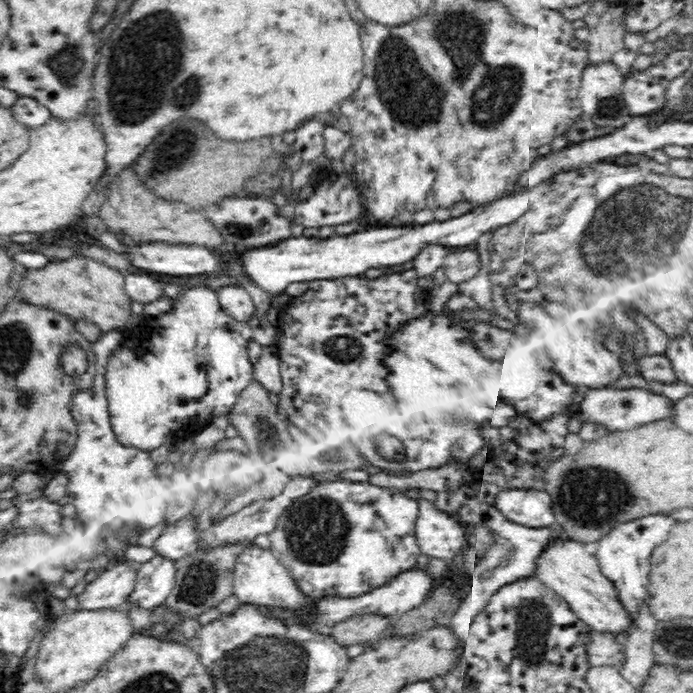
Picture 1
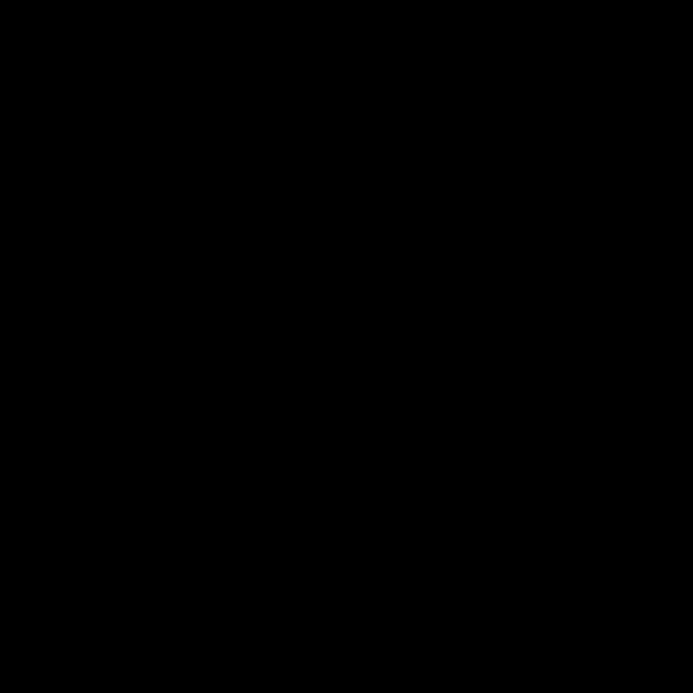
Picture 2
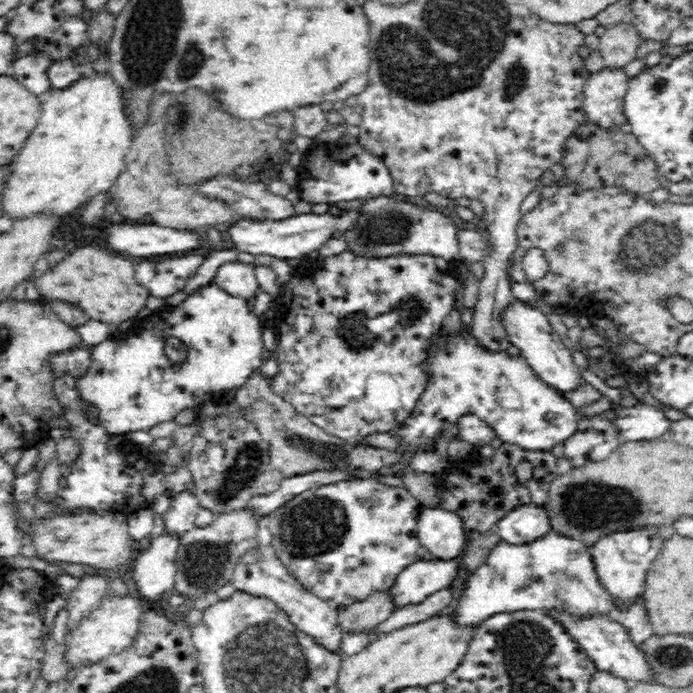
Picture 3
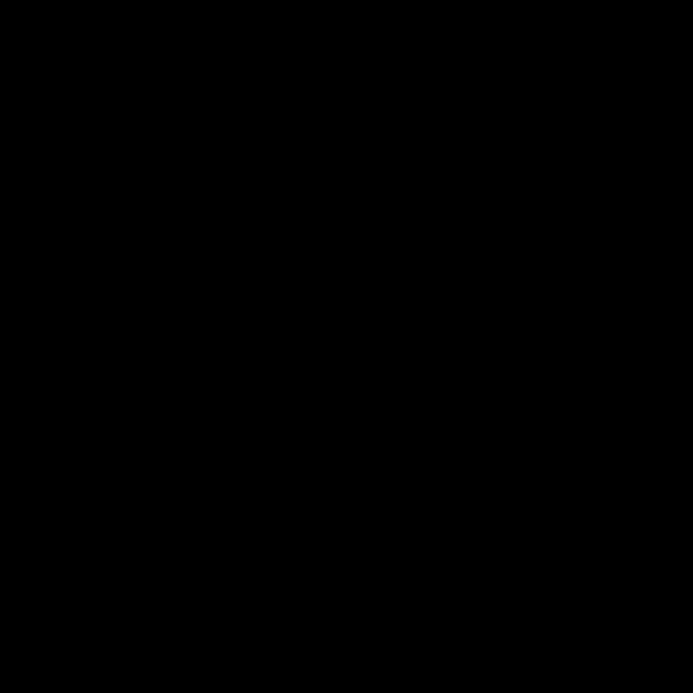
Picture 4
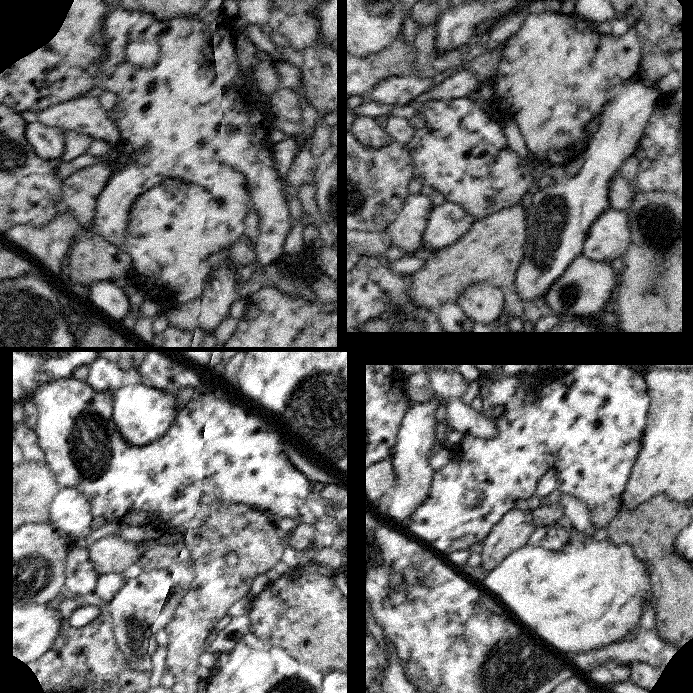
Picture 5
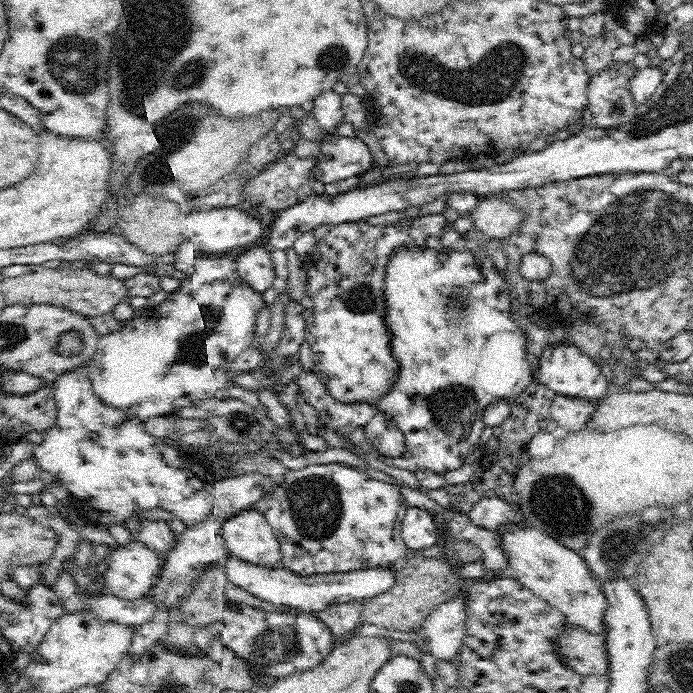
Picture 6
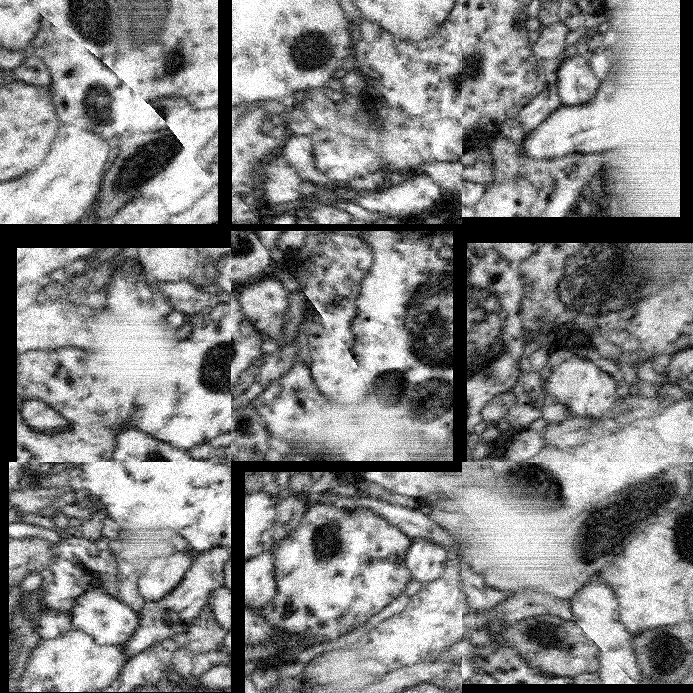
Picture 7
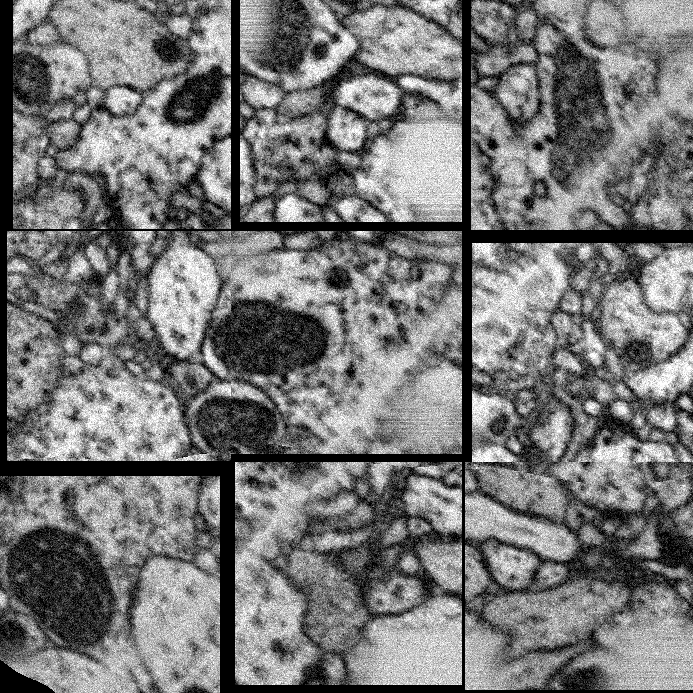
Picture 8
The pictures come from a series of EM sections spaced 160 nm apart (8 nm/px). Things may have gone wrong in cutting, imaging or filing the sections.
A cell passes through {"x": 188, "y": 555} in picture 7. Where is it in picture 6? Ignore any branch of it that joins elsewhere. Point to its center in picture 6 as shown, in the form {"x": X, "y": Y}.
{"x": 132, "y": 568}

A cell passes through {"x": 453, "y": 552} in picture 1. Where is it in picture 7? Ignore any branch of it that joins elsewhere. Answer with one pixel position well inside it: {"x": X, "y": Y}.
{"x": 426, "y": 561}

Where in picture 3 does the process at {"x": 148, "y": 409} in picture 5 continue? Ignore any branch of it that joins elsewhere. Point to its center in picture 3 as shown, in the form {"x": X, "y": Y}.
{"x": 462, "y": 377}

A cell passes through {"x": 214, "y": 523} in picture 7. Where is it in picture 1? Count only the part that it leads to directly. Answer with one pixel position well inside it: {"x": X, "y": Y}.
{"x": 117, "y": 491}

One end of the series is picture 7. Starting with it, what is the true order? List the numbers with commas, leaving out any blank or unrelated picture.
7, 6, 1, 3, 8, 5

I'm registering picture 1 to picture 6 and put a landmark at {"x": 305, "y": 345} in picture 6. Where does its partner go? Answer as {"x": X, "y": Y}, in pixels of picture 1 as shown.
{"x": 290, "y": 383}

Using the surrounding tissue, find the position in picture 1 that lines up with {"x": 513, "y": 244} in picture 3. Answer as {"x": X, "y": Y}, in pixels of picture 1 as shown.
{"x": 494, "y": 264}

